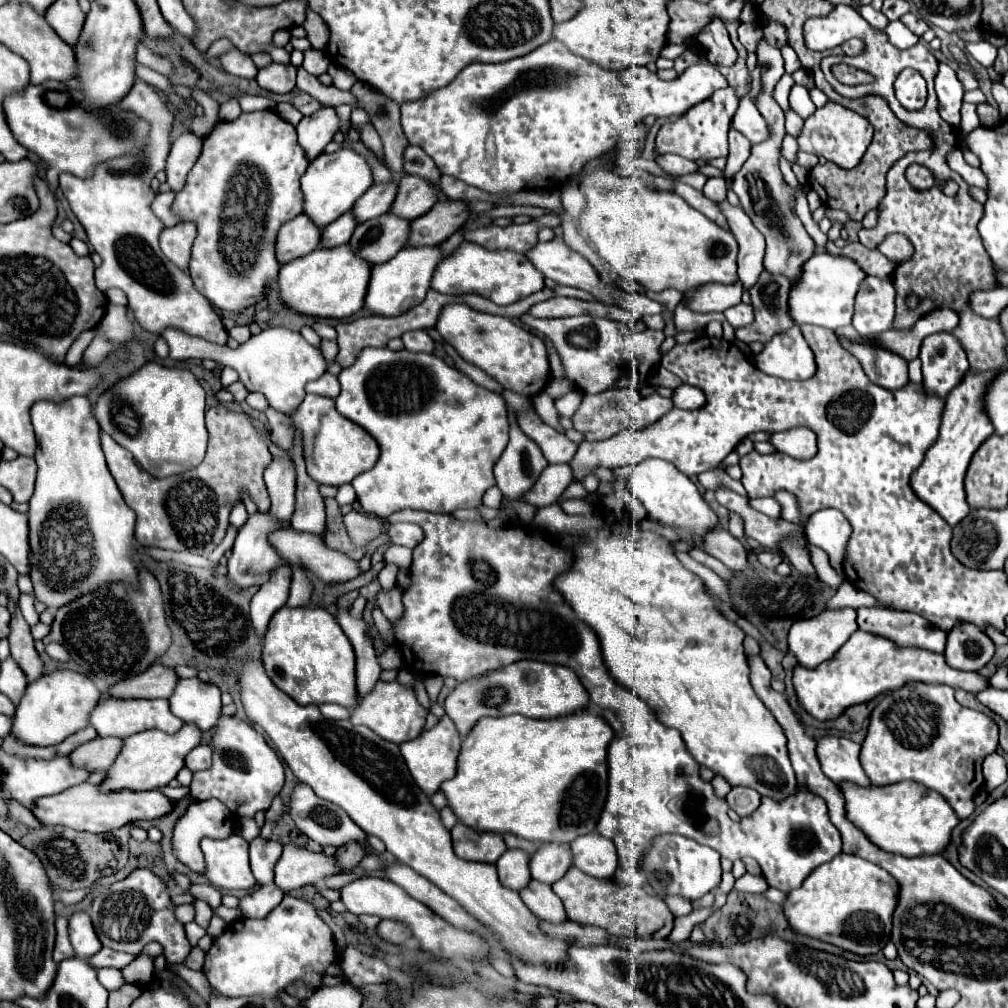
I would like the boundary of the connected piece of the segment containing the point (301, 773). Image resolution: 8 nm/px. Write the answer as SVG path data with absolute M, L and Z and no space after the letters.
M243 661L241 701L247 717L265 729L301 783L307 783L317 797L339 805L367 835L379 837L395 859L459 901L471 917L481 921L497 937L509 959L547 967L569 963L567 949L571 943L547 939L539 931L539 917L527 909L519 893L499 883L495 865L465 861L453 853L449 831L441 825L439 813L415 785L407 767L403 779L403 757L395 743L381 739L369 727L355 727L349 721L329 721L319 713L317 705L303 707L295 703L271 683L261 661Z

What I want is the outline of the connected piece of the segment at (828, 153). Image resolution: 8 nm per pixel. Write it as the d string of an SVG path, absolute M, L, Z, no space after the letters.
M829 101L825 107L817 109L803 125L801 135L797 137L799 149L813 153L813 155L823 155L827 161L837 163L843 169L853 169L861 157L865 155L869 143L873 139L873 125L859 113Z

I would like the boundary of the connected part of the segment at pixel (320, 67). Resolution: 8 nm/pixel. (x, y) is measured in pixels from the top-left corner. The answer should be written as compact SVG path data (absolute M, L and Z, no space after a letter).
M307 49L303 55L305 55L305 59L303 59L305 71L309 71L311 75L321 75L327 71L327 67L329 67L327 53L323 53L319 49Z

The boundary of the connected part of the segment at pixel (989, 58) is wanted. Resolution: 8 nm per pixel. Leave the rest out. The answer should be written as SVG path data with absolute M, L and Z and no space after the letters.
M979 41L979 43L967 43L967 53L973 55L975 61L979 61L983 67L991 67L995 57L997 57L997 47L991 45L989 41Z

